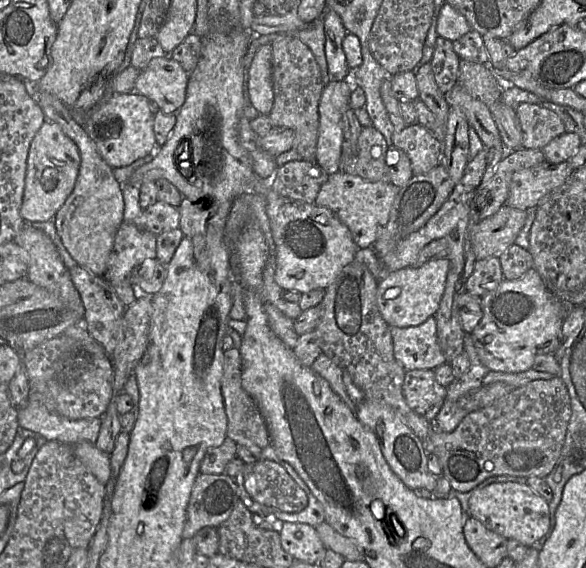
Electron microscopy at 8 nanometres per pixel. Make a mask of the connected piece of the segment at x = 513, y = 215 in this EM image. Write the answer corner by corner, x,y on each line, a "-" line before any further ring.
503,205
495,214
475,225
471,241
476,260
503,254
515,243
526,218
526,210

